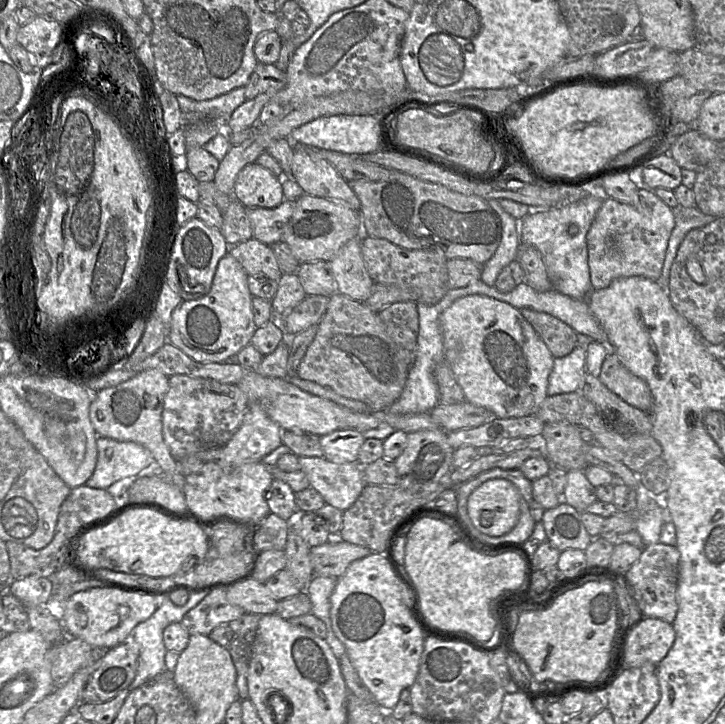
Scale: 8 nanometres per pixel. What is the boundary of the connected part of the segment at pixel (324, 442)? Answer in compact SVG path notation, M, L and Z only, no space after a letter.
M353 429L333 431L320 437L324 458L336 464L358 463L359 449L365 439Z

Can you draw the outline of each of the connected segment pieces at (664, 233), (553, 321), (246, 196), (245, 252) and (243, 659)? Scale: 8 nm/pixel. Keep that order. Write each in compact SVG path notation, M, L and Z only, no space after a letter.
M639 189L637 206L607 197L587 233L588 265L592 288L608 287L614 280L640 276L658 280L666 256L668 241L675 226L672 208L651 189Z
M530 308L520 309L520 312L547 345L554 358L563 358L577 345L576 332L558 318Z
M254 162L237 175L233 197L245 208L276 208L283 201L282 178Z
M254 238L230 246L228 254L239 262L247 275L274 281L283 275L271 247Z
M244 613L236 620L219 625L208 635L231 655L236 669L236 686L240 701L249 698L247 672L261 616L264 615Z

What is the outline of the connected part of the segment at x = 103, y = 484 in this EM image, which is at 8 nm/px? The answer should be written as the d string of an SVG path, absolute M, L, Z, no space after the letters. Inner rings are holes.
M98 436L96 446L96 468L84 484L87 487L107 490L122 479L152 472L155 467L150 451L138 443Z

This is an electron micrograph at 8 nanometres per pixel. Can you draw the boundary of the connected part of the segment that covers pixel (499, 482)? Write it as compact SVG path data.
M490 479L477 487L467 500L473 526L491 537L508 534L520 515L520 492L506 479Z

